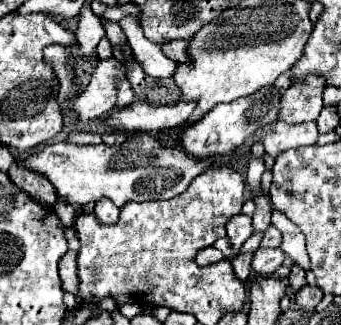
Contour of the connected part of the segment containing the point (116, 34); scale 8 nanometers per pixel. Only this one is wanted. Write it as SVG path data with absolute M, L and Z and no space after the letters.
M102 20L102 25L113 46L126 42L125 34L118 23Z

